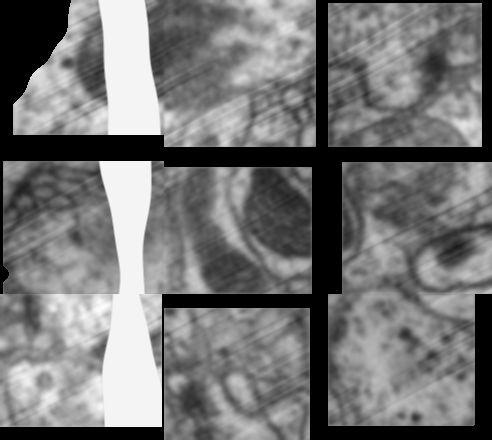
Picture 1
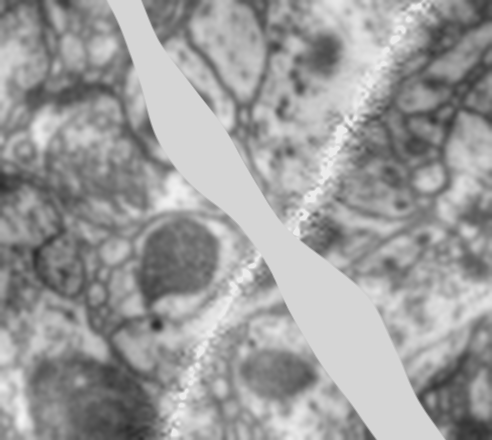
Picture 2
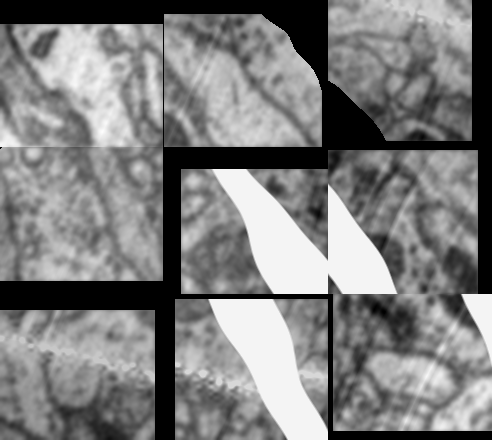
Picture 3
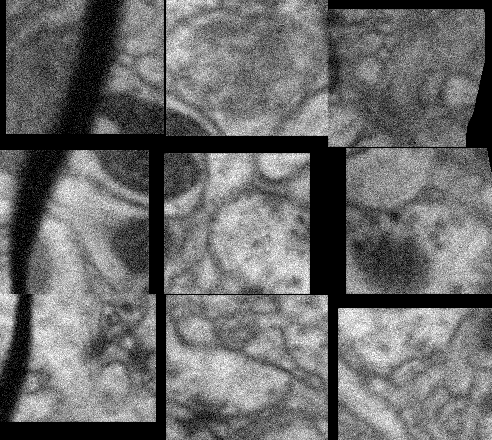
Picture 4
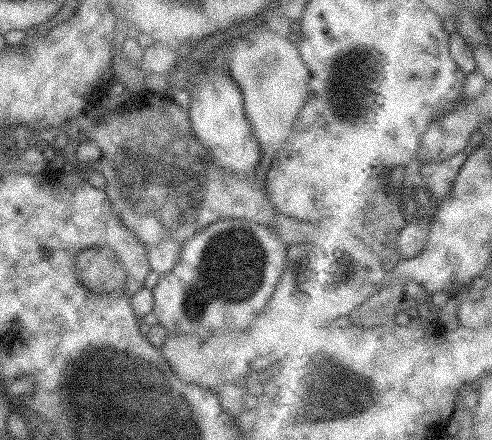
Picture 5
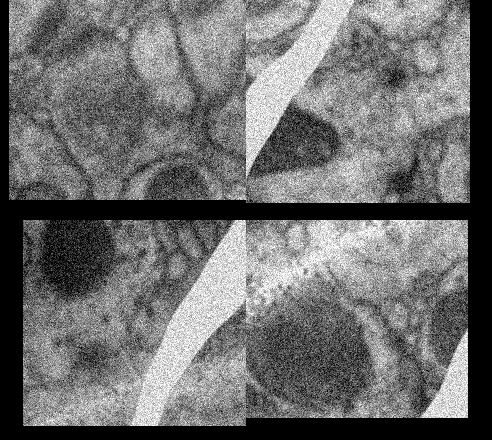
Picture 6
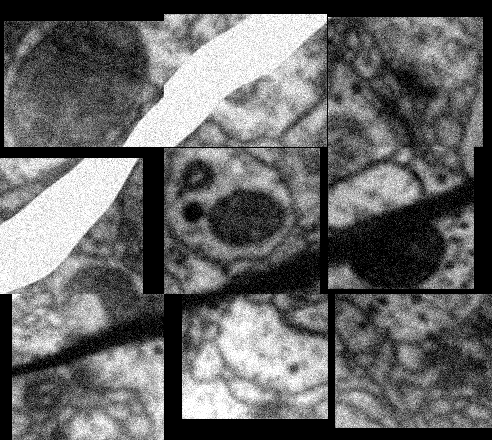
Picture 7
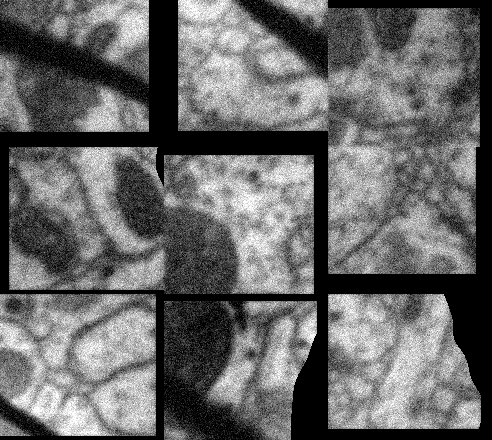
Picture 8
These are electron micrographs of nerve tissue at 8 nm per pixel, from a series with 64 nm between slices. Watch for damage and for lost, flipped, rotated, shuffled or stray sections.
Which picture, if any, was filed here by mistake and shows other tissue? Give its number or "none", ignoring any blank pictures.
3

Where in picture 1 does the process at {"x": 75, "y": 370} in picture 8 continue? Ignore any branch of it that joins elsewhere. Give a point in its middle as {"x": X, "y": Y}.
{"x": 482, "y": 254}

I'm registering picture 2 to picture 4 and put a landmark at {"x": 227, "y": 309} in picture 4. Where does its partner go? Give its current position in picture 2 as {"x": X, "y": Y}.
{"x": 389, "y": 162}

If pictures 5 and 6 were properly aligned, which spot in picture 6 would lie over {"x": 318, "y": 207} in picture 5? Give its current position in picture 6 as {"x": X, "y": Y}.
{"x": 34, "y": 374}

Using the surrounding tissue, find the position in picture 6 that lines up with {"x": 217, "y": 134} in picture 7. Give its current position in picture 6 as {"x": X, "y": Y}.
{"x": 295, "y": 230}

